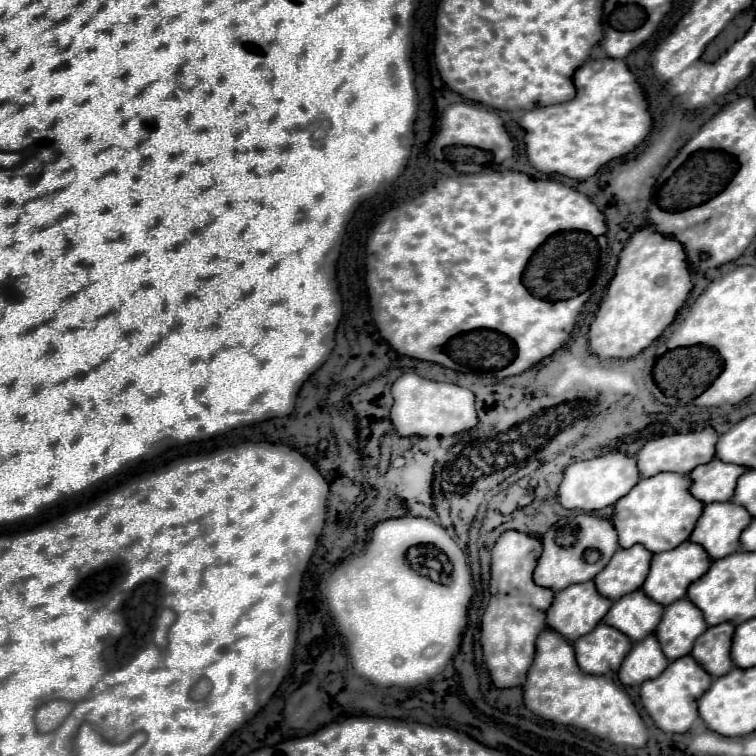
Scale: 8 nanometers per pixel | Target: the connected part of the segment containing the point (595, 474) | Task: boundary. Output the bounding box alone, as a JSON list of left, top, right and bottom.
[555,452,639,512]

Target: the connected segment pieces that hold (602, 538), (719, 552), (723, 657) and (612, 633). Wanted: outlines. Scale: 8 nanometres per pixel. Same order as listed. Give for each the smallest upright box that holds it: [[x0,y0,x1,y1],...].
[[533,514,617,592],[689,502,751,560],[691,622,735,678],[573,622,631,678]]

